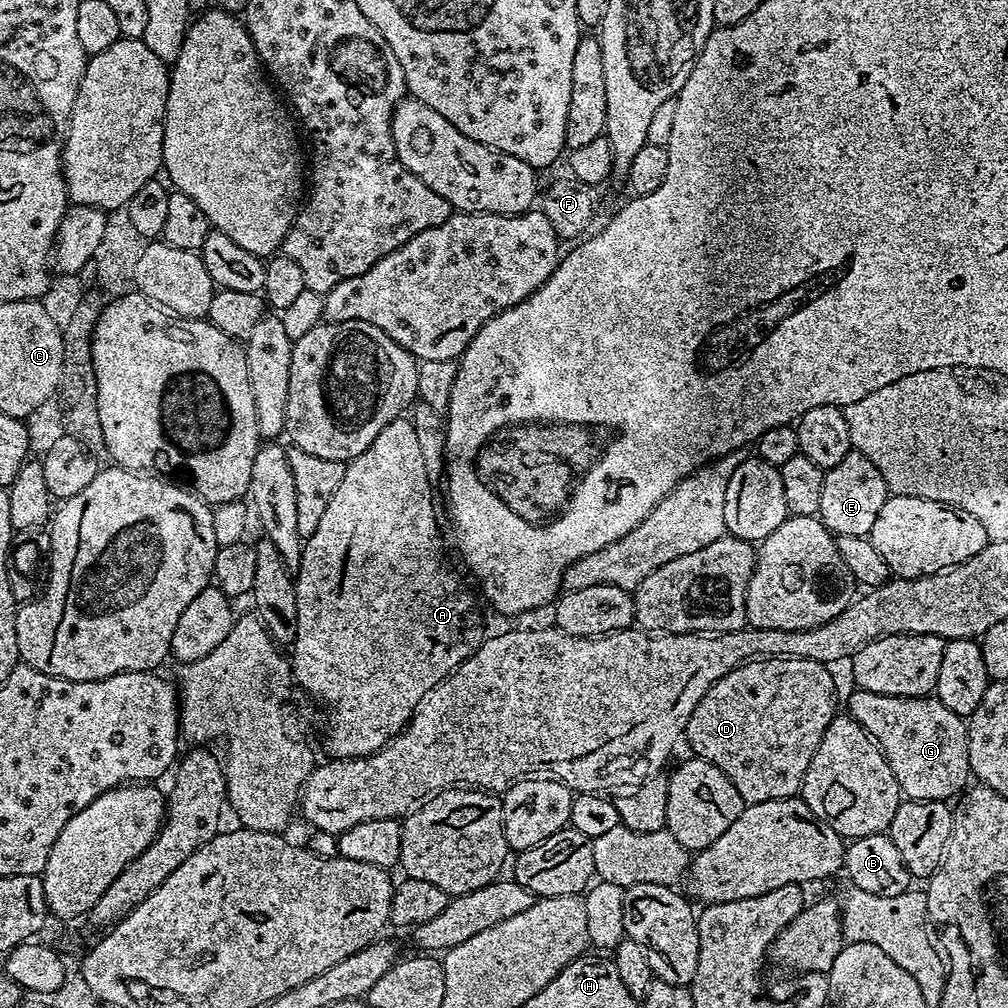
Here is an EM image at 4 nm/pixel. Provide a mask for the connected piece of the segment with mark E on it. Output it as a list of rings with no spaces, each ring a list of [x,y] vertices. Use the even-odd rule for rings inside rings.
[[[850,450],[838,466],[827,469],[822,482],[822,502],[819,519],[823,520],[828,531],[840,535],[858,535],[867,537],[874,526],[878,510],[889,498],[889,490],[878,466],[861,452]]]

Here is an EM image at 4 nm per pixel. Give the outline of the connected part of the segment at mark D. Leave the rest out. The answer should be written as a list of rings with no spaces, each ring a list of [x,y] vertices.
[[[793,656],[757,658],[749,660],[746,664],[739,664],[734,670],[730,670],[730,674],[726,674],[721,680],[711,684],[708,687],[708,693],[698,702],[698,706],[694,706],[688,724],[684,728],[686,744],[688,740],[689,746],[692,747],[691,755],[706,761],[708,764],[718,766],[718,770],[722,770],[722,774],[726,774],[726,778],[730,778],[734,790],[738,790],[745,805],[766,802],[768,799],[795,797],[800,791],[800,783],[803,782],[806,770],[810,766],[810,758],[822,742],[822,734],[826,730],[826,726],[830,726],[832,717],[838,712],[838,708],[836,708],[836,684],[828,672],[831,671],[827,664],[819,664],[813,660],[803,660]]]

